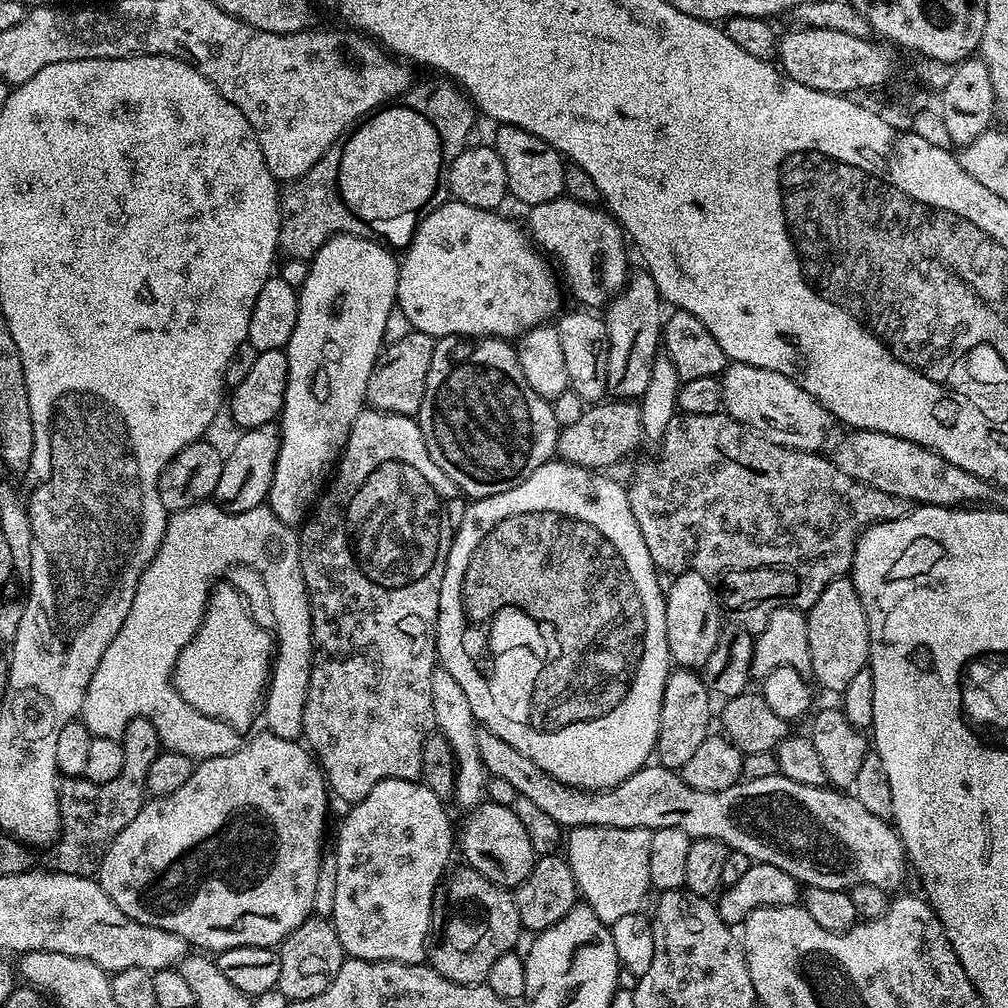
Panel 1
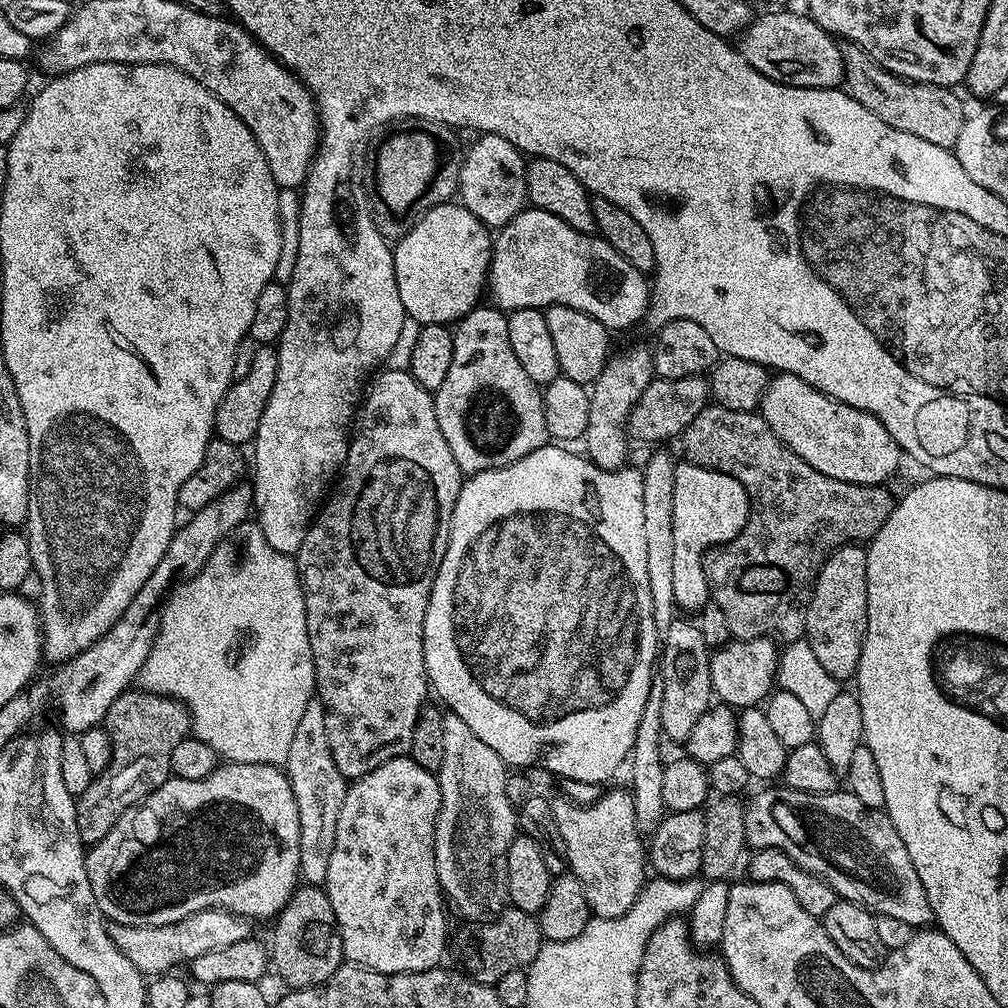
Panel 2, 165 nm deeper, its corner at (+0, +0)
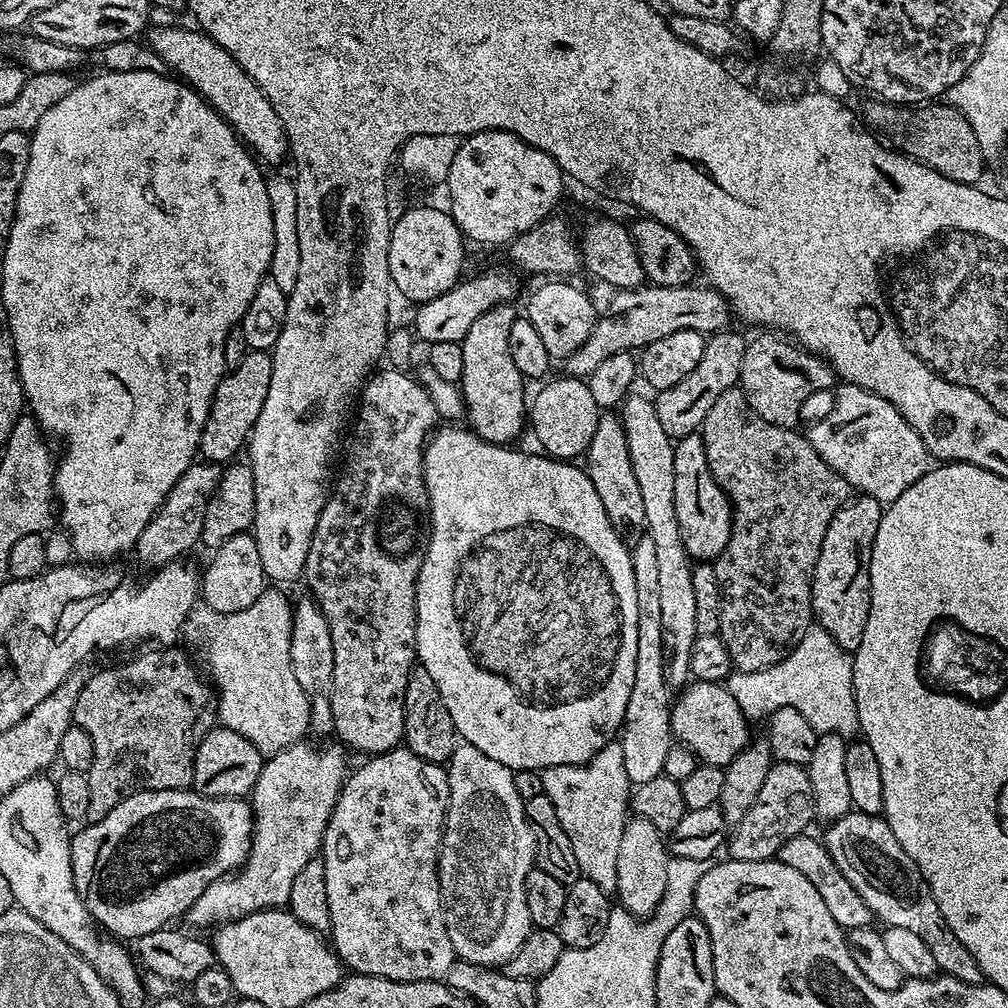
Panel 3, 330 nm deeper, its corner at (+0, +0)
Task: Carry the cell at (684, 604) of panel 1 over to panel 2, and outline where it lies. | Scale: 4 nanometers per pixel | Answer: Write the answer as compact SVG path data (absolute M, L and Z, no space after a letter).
M680 462L676 465L674 474L674 571L673 585L674 598L677 609L684 608L688 614L699 613L701 608L710 602L710 589L708 587L708 575L704 569L704 553L709 548L717 547L733 540L746 526L750 515L750 501L748 492L732 476L722 474L713 468L703 468L691 462Z

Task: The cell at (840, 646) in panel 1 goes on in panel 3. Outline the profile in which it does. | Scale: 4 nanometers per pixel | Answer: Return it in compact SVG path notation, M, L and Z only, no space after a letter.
M863 494L849 499L844 507L834 514L830 526L826 530L826 538L822 538L822 550L818 554L818 562L812 575L812 615L815 623L842 646L842 650L854 654L858 646L862 646L862 630L866 630L866 618L870 614L870 554L874 546L874 538L878 534L878 522L882 505L873 496Z

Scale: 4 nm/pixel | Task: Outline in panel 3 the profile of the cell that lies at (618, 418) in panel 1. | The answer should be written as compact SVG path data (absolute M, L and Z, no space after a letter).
M721 330L713 333L705 341L702 359L698 365L694 366L694 370L686 378L682 378L677 385L655 393L653 404L655 413L658 414L658 422L673 440L697 431L703 425L705 416L709 413L715 399L739 383L747 341L745 337L742 338L738 333L732 331Z

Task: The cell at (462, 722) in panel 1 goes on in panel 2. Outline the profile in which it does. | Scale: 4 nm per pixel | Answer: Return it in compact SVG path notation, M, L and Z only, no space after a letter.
M444 712L442 722L443 757L438 773L440 781L440 813L436 819L434 834L434 862L440 883L440 891L447 903L464 920L487 921L504 911L509 903L508 875L506 874L506 854L510 842L518 835L518 812L506 798L506 778L509 769L502 758L458 718L458 714Z

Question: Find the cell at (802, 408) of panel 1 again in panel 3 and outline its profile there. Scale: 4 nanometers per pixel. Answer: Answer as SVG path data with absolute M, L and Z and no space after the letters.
M841 383L839 387L835 389L836 401L832 409L806 429L810 446L814 446L820 457L839 476L846 478L857 493L873 496L887 506L928 473L928 447L918 438L918 430L914 430L886 398L862 390L862 386Z

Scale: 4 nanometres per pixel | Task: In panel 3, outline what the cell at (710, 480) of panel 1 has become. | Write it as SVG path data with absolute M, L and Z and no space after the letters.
M739 386L727 389L725 393L720 394L715 399L702 425L702 435L706 446L706 462L710 474L719 482L729 501L737 502L736 500L740 500L740 508L738 504L738 526L733 527L730 542L726 542L726 550L722 550L722 554L716 557L714 563L718 574L718 586L721 594L724 595L724 613L720 623L719 638L730 654L733 669L742 672L766 670L770 666L782 662L785 656L789 656L794 650L794 646L798 646L798 642L804 637L806 630L813 627L812 575L814 574L814 566L818 562L818 554L822 550L822 538L826 538L826 530L830 526L834 514L839 508L844 507L850 499L850 485L846 482L846 478L839 476L820 457L818 450L814 450L814 446L810 446L807 435L800 433L799 436L798 433L799 431L791 428L774 426L770 422L766 422L766 418L758 418L758 414L754 414L754 410L746 402L746 394Z

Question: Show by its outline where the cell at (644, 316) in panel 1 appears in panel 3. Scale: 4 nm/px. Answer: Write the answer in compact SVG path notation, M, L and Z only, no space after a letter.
M608 410L601 415L594 436L590 439L586 460L588 477L590 482L594 482L594 490L598 490L598 498L602 498L606 518L610 518L614 530L620 533L625 541L639 540L646 532L646 513L642 507L642 493L638 481L634 478L634 466L630 462L630 446L626 446L626 430L615 411Z

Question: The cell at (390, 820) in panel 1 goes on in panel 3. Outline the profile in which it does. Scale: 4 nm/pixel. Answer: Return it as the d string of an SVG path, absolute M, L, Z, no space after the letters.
M408 747L393 748L381 756L373 756L363 761L360 769L353 771L344 781L338 802L324 831L322 859L326 866L326 902L330 902L330 944L337 956L353 973L361 976L390 978L398 982L422 982L423 980L443 981L447 977L454 959L450 934L446 930L446 918L440 893L438 878L438 858L440 857L440 839L444 833L444 815L448 809L448 773L439 764L431 764Z

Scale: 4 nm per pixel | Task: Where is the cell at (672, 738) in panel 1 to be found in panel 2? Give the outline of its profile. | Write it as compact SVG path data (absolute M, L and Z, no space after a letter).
M683 618L672 621L671 628L662 636L662 655L658 660L658 675L663 681L662 732L669 740L687 741L690 730L706 714L713 703L710 682L710 649L702 638L699 627Z

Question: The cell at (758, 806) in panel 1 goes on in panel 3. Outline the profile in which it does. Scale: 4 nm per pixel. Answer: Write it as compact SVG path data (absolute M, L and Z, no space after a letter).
M850 811L841 818L827 825L828 833L822 836L828 852L834 858L838 870L846 874L846 879L858 894L862 894L862 902L870 906L873 917L881 920L881 925L893 928L902 926L918 934L936 959L936 967L945 976L953 976L971 984L985 983L978 962L974 962L974 954L958 942L954 930L946 926L942 918L942 910L938 910L938 902L934 902L934 894L926 886L918 866L902 850L894 832L881 815L868 815L865 812Z

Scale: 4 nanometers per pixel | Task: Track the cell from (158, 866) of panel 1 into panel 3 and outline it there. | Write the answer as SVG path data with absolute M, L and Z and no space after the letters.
M186 788L134 792L118 802L106 818L84 826L77 836L75 833L71 837L74 886L84 897L93 921L105 933L128 942L169 927L179 916L181 919L206 886L235 873L252 849L252 806L247 799L235 796L210 798Z

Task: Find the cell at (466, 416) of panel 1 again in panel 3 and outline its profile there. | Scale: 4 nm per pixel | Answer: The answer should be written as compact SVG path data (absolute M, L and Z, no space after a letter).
M511 303L494 306L486 310L486 314L482 314L482 318L474 322L474 326L470 326L466 338L462 341L462 378L459 382L467 412L467 427L480 439L505 446L519 441L521 432L526 427L526 398L524 402L526 377L520 373L518 366L514 366L514 358L510 358L510 326L514 326L518 315L517 309L514 310L512 307Z

